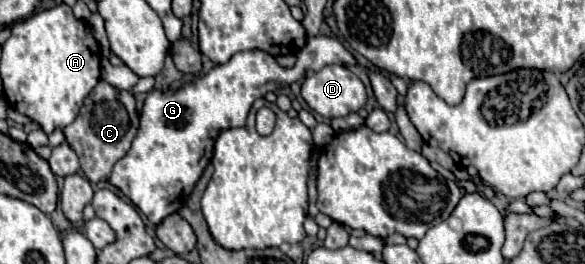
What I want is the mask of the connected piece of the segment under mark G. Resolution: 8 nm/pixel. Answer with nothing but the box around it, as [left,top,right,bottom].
[108,36,358,224]

